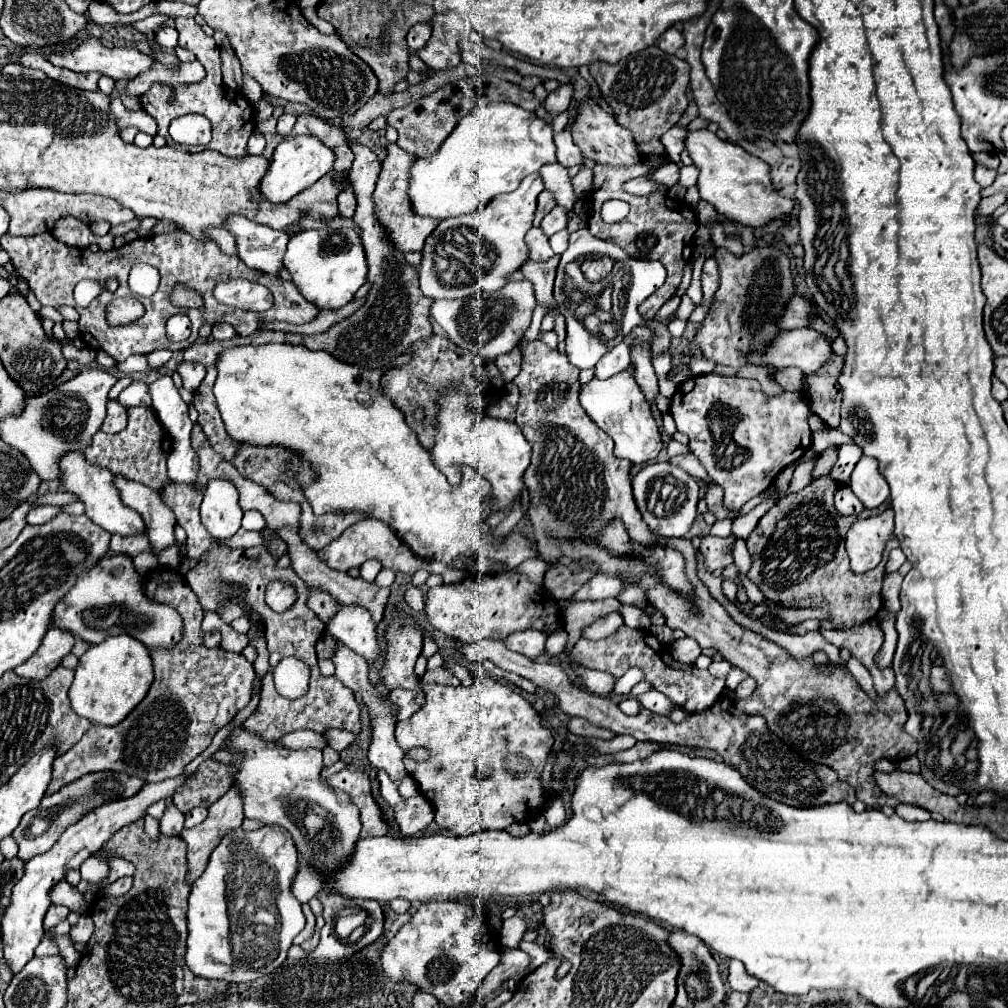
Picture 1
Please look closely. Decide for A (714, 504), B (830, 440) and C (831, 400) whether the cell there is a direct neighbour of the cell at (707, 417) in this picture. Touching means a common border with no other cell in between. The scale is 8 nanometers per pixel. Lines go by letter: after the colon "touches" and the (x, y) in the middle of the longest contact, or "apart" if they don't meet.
A: touches (723, 498)
B: touches (811, 440)
C: touches (806, 401)

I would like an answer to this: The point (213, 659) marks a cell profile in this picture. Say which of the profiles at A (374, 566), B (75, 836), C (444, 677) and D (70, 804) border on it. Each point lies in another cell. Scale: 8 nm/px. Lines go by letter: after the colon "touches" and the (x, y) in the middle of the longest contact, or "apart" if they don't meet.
A: apart
B: touches (164, 779)
C: apart
D: touches (95, 772)

